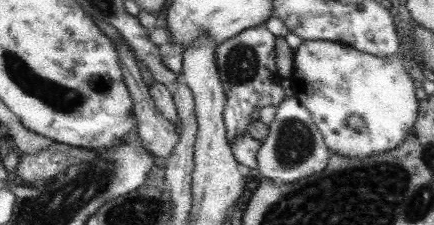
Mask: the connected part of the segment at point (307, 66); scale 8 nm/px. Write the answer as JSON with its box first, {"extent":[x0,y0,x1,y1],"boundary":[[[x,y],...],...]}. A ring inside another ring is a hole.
{"extent":[293,40,418,157],"boundary":[[[303,40],[293,50],[294,96],[312,116],[320,130],[324,144],[330,152],[342,157],[364,157],[370,153],[382,153],[395,149],[408,136],[416,119],[418,100],[414,96],[412,79],[402,66],[402,54],[376,57],[360,50],[322,40]]]}

